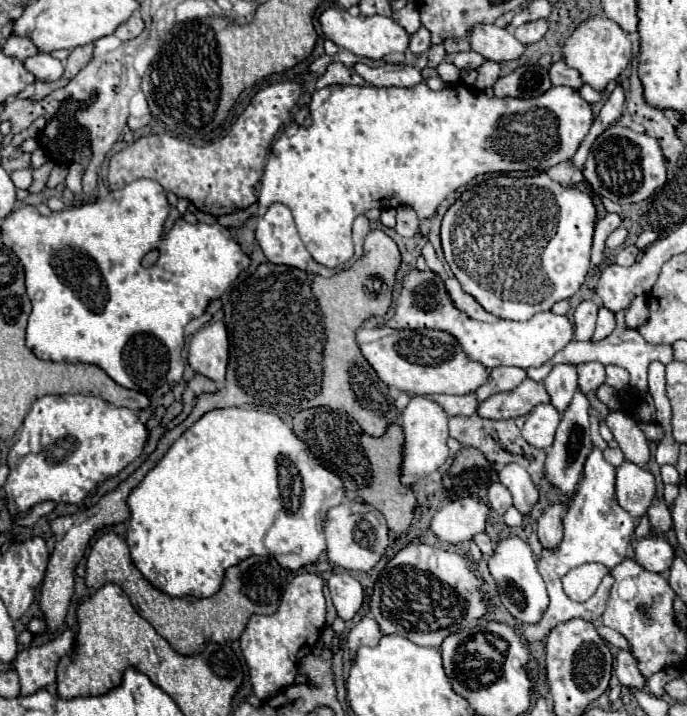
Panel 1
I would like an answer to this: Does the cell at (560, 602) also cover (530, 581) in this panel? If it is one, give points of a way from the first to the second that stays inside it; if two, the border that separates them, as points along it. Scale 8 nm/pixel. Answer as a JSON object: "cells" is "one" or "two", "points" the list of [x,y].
{"cells":"two","points":[[518,622],[527,624],[538,623],[549,605],[549,593],[547,592],[545,581],[538,571],[537,558]]}

